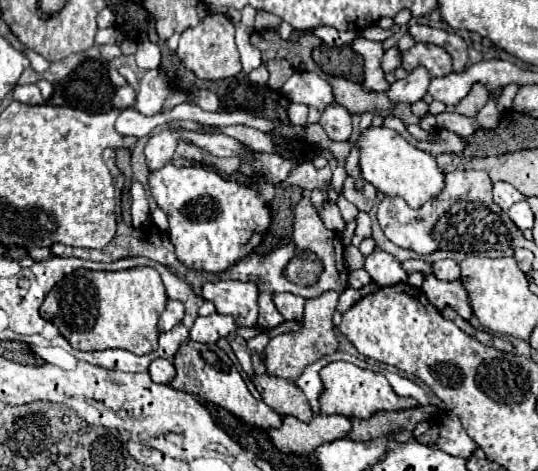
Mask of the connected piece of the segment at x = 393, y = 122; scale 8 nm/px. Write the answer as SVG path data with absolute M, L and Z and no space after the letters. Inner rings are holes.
M387 116L387 118L385 118L385 122L383 122L383 126L385 126L385 128L391 128L391 130L397 130L405 140L409 138L409 132L407 132L405 124L403 124L397 116Z

